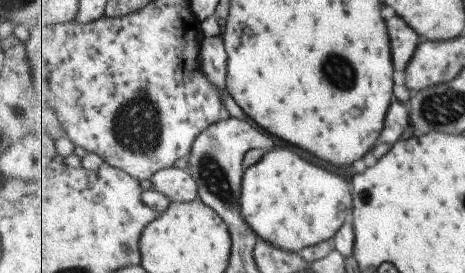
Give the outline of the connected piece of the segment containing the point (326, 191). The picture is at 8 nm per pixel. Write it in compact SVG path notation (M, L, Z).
M277 148L247 169L242 180L240 209L242 217L259 239L292 253L308 253L319 244L331 240L349 210L353 208L349 182L335 172L309 164L303 156L289 148Z

